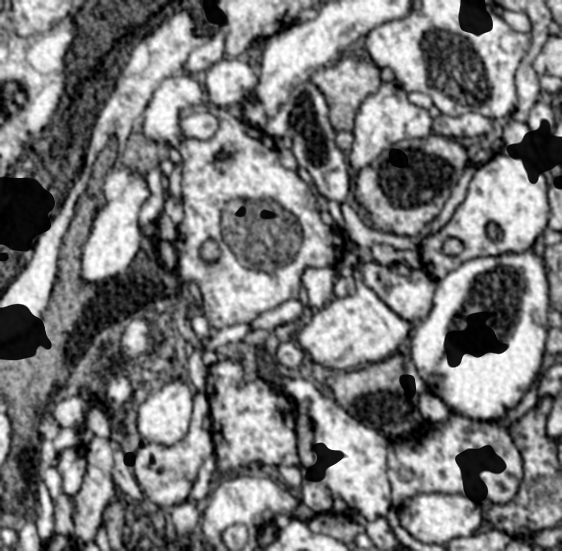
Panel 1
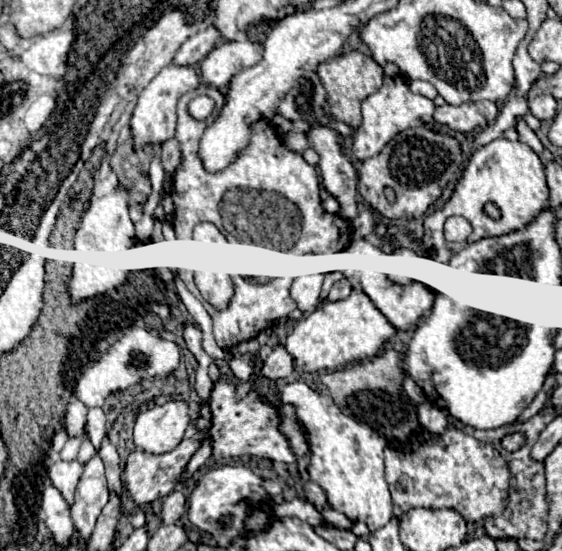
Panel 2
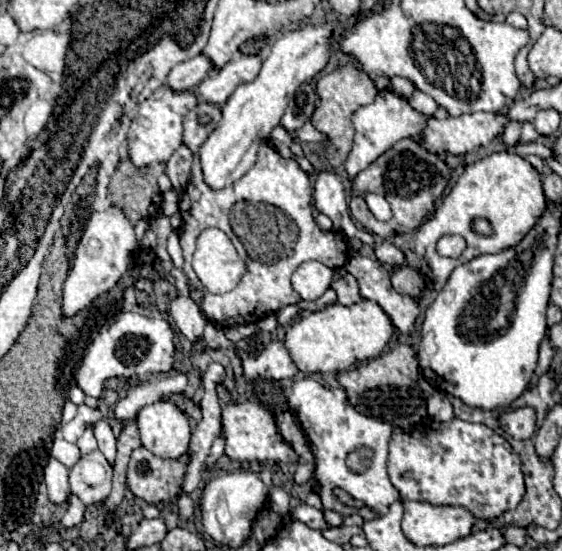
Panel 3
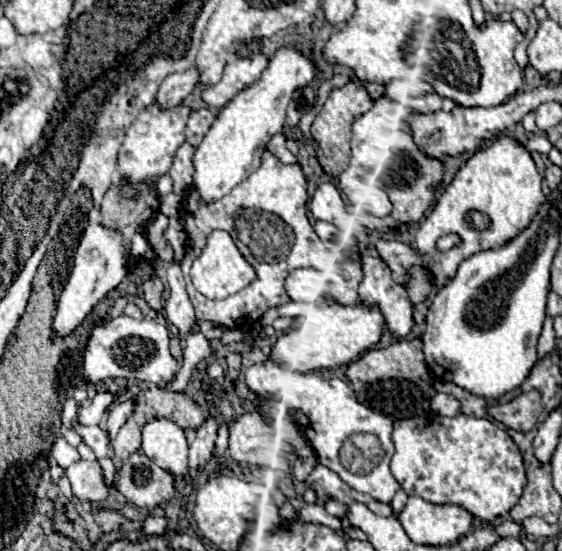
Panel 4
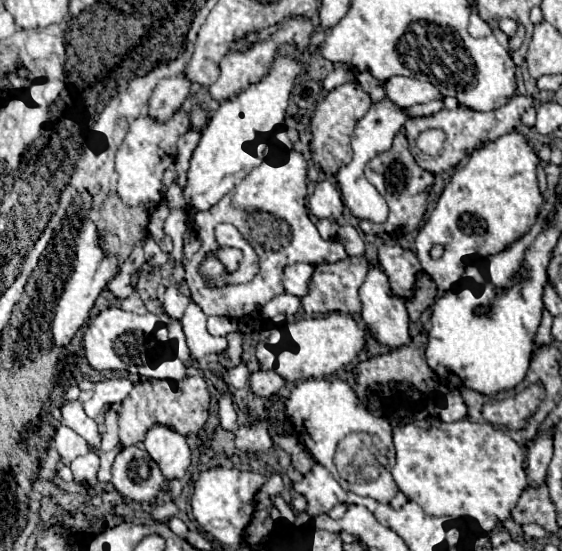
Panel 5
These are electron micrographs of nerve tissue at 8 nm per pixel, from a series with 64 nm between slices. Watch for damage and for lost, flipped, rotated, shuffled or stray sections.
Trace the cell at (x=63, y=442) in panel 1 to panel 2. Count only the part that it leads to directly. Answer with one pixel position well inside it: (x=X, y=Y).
(x=71, y=451)

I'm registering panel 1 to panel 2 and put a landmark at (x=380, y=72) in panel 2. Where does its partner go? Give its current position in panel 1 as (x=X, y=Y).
(x=375, y=81)

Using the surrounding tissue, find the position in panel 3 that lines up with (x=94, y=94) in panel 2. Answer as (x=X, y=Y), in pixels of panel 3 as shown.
(x=95, y=97)

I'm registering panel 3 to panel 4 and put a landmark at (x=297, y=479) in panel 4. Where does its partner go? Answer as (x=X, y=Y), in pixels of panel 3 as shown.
(x=296, y=484)

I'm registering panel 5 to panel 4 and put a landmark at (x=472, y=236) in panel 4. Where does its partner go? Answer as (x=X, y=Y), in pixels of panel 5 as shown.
(x=471, y=241)

